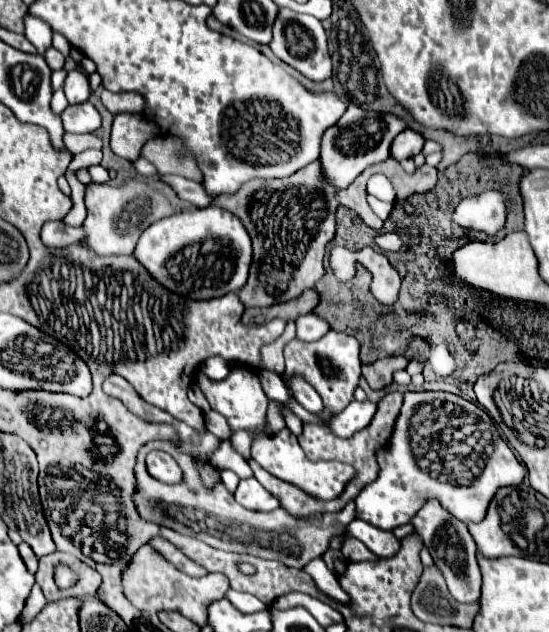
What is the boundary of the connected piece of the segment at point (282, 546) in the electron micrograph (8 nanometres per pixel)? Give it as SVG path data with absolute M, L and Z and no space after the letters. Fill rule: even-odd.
M120 375L106 377L102 389L106 395L120 399L126 405L126 409L132 411L136 417L140 417L148 423L168 423L178 433L178 441L148 441L146 447L140 447L140 451L138 451L138 457L136 457L138 461L136 461L136 471L134 471L136 491L132 495L132 501L136 503L136 511L144 521L156 523L158 527L174 529L182 535L200 539L200 541L208 543L210 547L216 547L222 551L272 559L272 561L280 561L280 563L294 567L294 569L302 569L308 563L304 567L304 571L314 579L314 583L318 585L318 589L322 593L326 593L328 597L332 597L336 601L348 601L348 595L340 589L336 575L328 571L328 567L320 555L324 555L328 551L330 537L344 533L346 525L354 519L354 501L346 503L346 507L338 513L322 513L322 515L308 515L308 517L296 517L296 515L288 513L286 509L276 509L272 513L244 509L234 501L234 497L226 491L224 485L204 487L204 481L200 479L198 465L210 463L212 451L216 451L216 447L220 447L220 443L222 443L218 437L214 437L212 433L204 433L204 435L194 433L192 435L192 429L186 423L178 423L168 413L142 401L132 391L128 381L124 381ZM152 449L162 449L178 461L182 471L188 475L188 477L184 477L186 481L182 485L164 485L148 475L146 465L144 465L144 457Z

